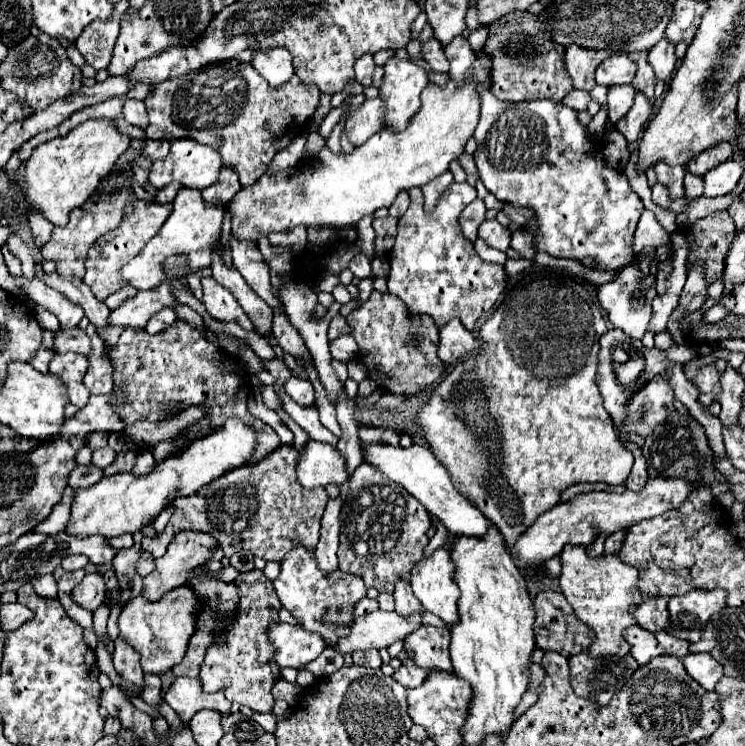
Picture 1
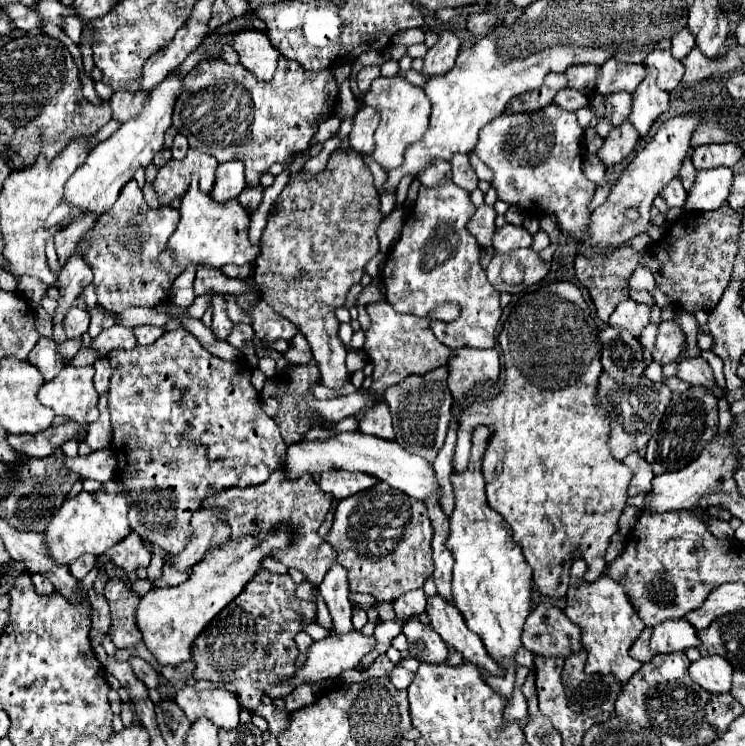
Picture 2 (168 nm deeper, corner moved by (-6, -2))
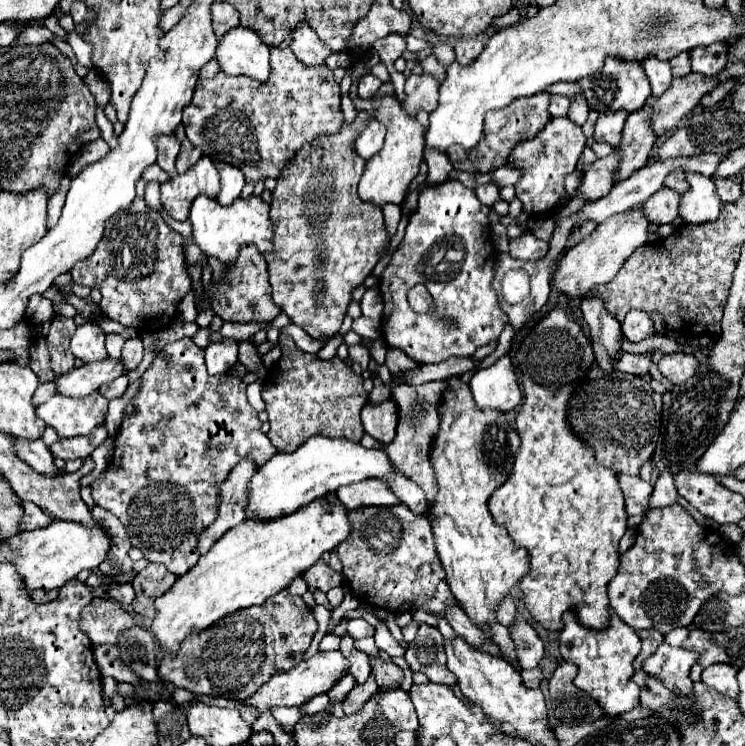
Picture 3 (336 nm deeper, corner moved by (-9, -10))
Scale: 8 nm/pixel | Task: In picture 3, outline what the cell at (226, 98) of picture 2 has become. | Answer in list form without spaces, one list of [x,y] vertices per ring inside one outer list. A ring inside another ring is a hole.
[[[273,46],[270,47],[270,66],[271,72],[267,81],[229,77],[223,73],[201,81],[195,89],[193,101],[183,111],[187,139],[195,147],[201,147],[209,159],[219,159],[241,169],[247,183],[257,183],[267,177],[279,177],[285,163],[295,157],[305,141],[317,139],[321,135],[339,133],[339,127],[343,125],[339,83],[333,79],[333,73],[327,69],[327,65],[307,67],[293,55],[289,47],[279,49]]]

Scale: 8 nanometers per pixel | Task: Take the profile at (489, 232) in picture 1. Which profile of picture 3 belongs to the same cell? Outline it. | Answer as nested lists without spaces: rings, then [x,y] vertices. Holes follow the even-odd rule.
[[[529,231],[523,233],[517,239],[509,241],[509,255],[513,259],[523,259],[523,261],[539,261],[547,255],[549,251],[549,243],[539,241],[537,237],[533,237]]]

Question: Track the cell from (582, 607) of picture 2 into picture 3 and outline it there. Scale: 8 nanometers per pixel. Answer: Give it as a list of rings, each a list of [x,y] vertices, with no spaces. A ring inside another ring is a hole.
[[[611,613],[611,625],[605,631],[589,631],[587,627],[581,627],[575,617],[563,617],[563,631],[559,635],[561,659],[577,665],[579,671],[573,679],[575,687],[589,693],[607,717],[623,715],[639,705],[639,687],[631,681],[631,675],[635,673],[633,661],[639,651],[641,639],[631,627],[619,621],[615,613]]]

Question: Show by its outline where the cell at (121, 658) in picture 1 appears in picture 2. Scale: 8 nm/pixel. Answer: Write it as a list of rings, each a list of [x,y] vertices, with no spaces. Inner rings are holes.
[[[112,577],[106,583],[104,597],[110,603],[110,613],[112,613],[110,637],[112,637],[114,645],[118,649],[136,647],[142,641],[142,635],[140,635],[136,621],[134,621],[134,611],[138,607],[140,597],[120,577]]]

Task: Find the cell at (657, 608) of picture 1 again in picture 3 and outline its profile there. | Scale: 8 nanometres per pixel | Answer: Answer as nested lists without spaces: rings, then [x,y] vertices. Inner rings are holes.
[[[661,643],[659,649],[643,661],[643,671],[651,677],[657,677],[669,691],[677,695],[689,695],[693,691],[689,671],[697,663],[697,659],[699,655],[695,655],[693,651]]]

